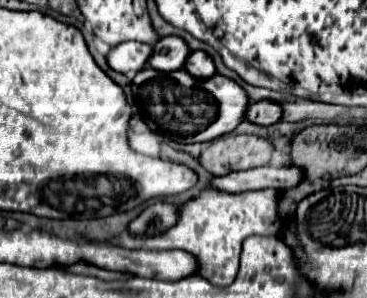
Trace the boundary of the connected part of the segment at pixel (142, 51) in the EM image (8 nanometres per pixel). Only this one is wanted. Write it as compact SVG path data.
M123 42L109 50L107 64L115 72L129 76L129 72L139 72L147 64L147 56L151 56L151 46L141 42Z

